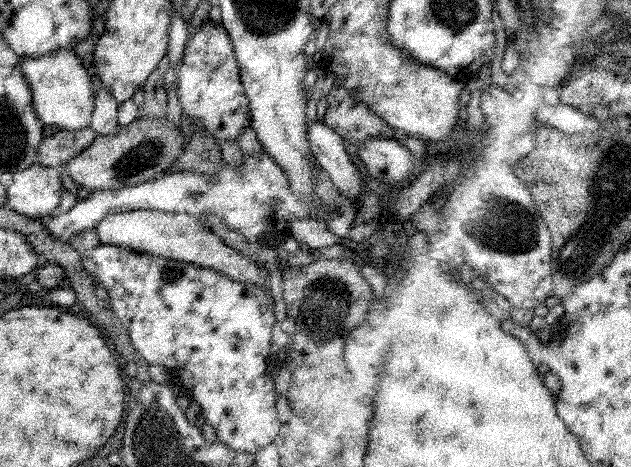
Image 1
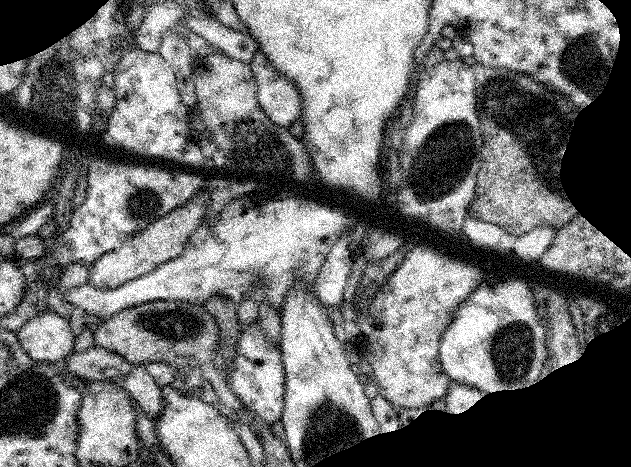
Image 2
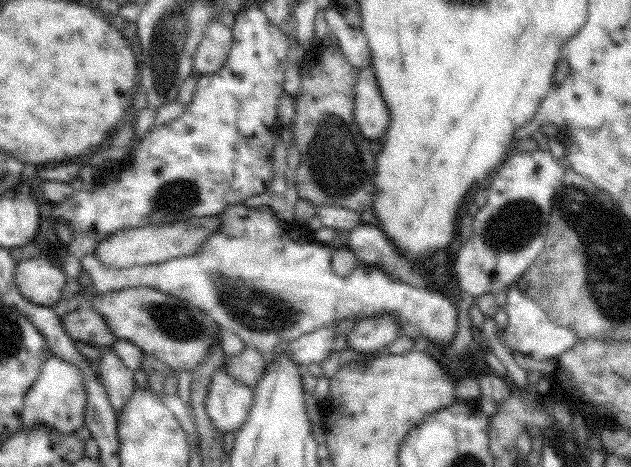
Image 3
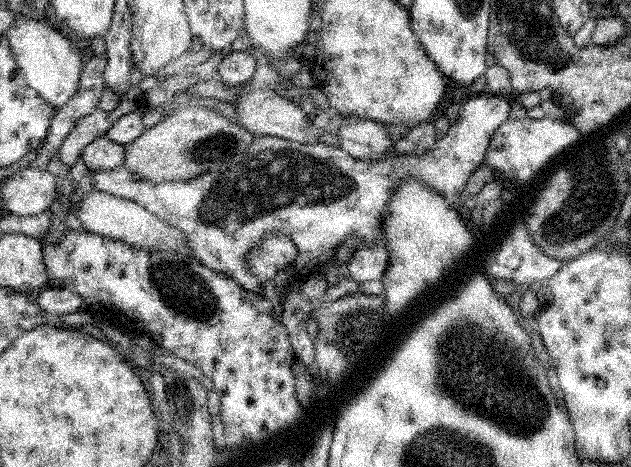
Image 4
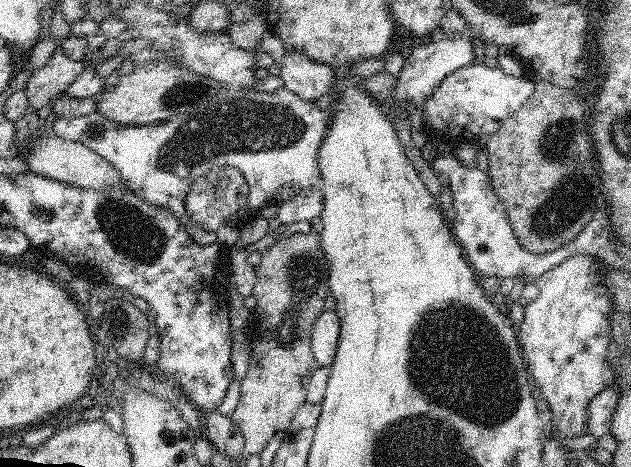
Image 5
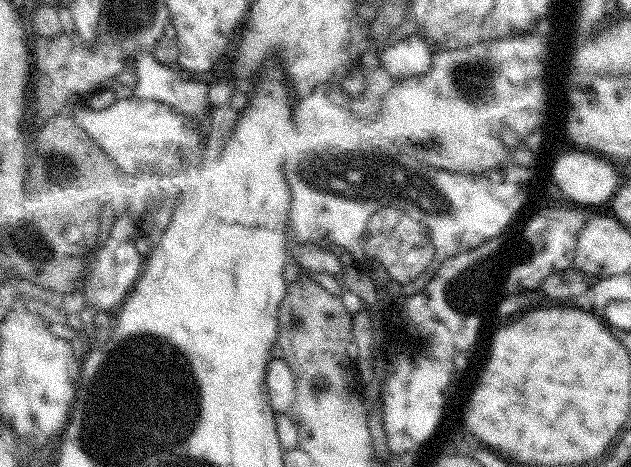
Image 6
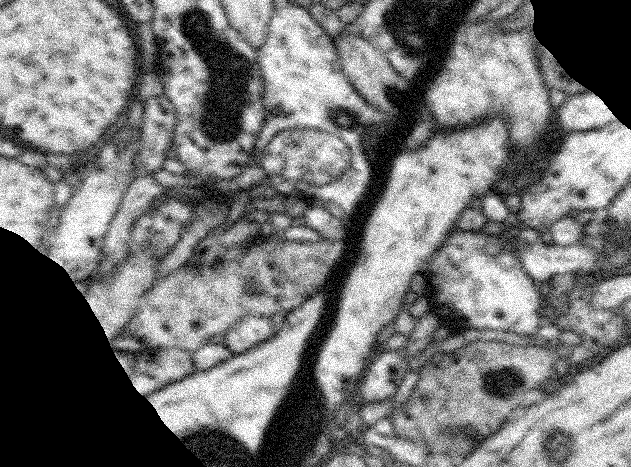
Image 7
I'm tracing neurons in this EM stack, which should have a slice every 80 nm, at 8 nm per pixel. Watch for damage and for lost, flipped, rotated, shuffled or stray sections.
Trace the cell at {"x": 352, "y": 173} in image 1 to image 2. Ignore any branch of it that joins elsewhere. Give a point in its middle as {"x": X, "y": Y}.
{"x": 329, "y": 286}

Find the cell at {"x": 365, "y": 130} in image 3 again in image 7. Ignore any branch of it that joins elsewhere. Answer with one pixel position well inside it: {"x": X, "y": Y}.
{"x": 257, "y": 330}

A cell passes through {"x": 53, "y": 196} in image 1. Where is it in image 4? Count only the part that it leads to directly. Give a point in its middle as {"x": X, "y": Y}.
{"x": 30, "y": 191}

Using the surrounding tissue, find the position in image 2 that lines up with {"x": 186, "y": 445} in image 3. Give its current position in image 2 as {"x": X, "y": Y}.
{"x": 240, "y": 437}

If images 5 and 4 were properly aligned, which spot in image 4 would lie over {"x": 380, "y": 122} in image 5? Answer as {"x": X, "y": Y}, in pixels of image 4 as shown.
{"x": 432, "y": 182}

